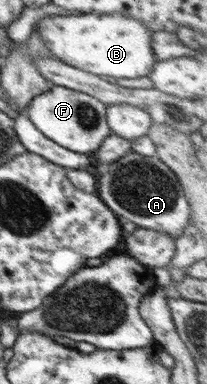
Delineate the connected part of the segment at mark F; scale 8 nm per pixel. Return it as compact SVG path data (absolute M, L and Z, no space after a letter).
M53 85L48 91L33 97L28 105L28 115L38 131L76 153L90 155L111 134L106 104L87 93L62 86Z

